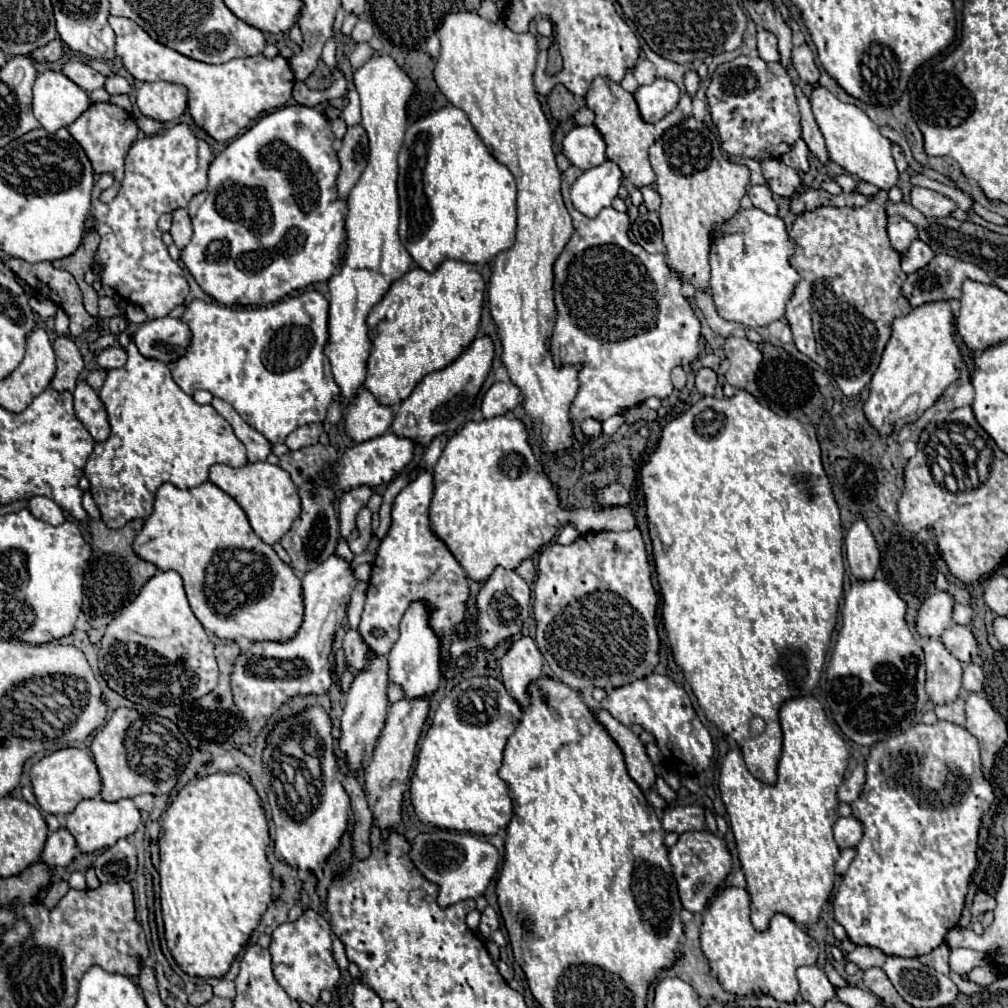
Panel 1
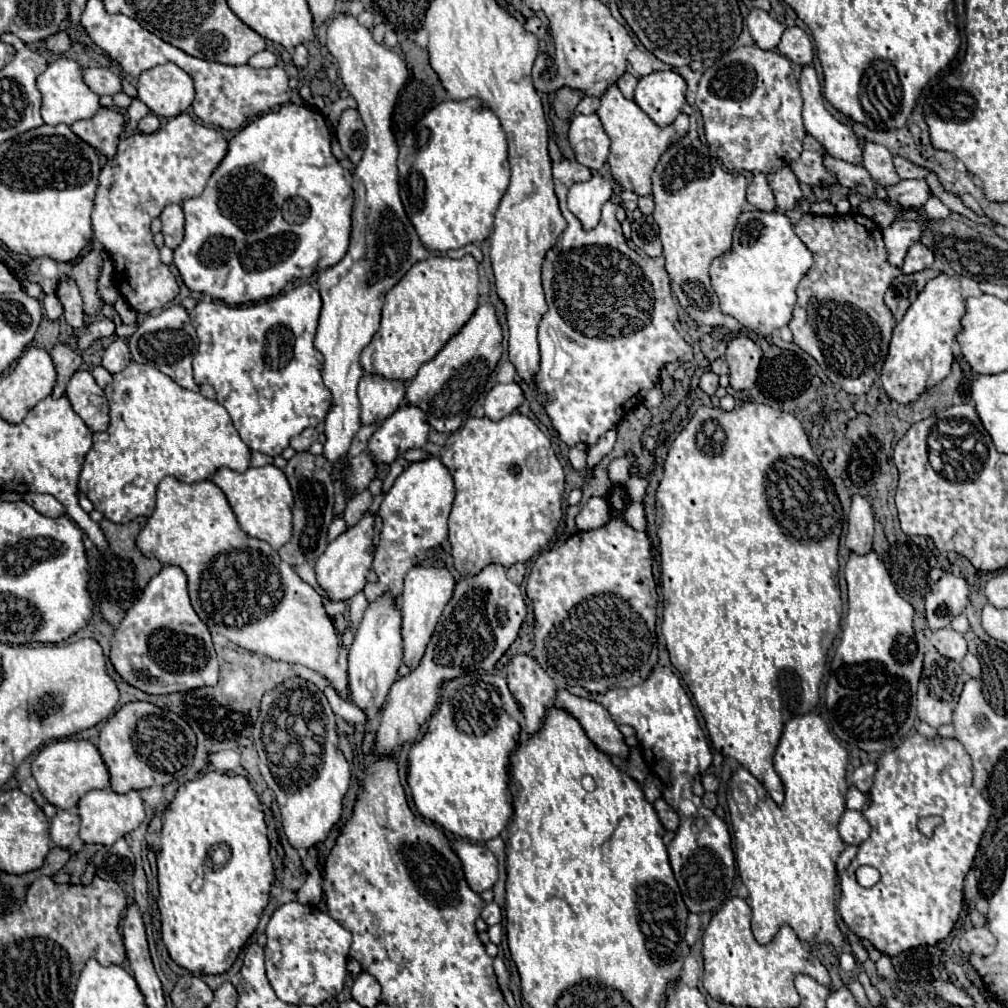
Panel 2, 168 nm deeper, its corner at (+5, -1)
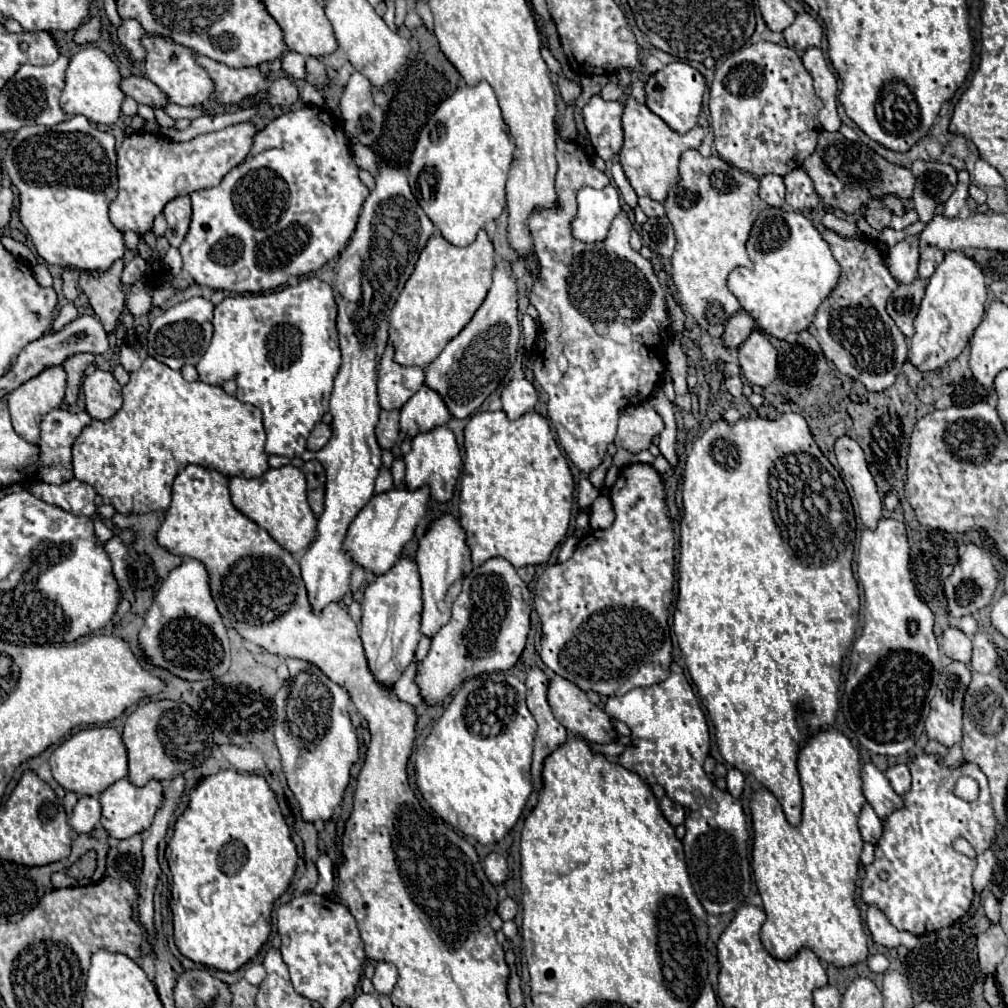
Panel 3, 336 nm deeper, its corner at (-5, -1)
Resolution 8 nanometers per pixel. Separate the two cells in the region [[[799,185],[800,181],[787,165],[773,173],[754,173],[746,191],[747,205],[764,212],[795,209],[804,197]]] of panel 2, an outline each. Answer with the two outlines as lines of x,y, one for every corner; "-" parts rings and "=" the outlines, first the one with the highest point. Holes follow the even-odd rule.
785,165
778,171
767,173
766,178
769,188
775,196
776,208
780,212
799,207
799,202
804,196
799,188
800,181
789,166
=
754,173
753,179
748,182
746,202
759,211
769,212
777,209
775,196
769,188
766,174

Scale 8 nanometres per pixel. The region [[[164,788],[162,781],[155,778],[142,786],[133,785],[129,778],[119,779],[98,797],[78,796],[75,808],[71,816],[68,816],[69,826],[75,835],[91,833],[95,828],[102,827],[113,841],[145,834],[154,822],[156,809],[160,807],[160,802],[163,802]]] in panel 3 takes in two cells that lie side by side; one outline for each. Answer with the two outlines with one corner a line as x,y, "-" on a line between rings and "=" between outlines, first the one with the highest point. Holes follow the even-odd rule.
129,778
119,779
100,795
102,805
100,827
106,830
113,841
147,833
154,822
156,809
160,807
160,802
163,802
164,788
162,781
155,778
151,778
151,781
142,786
133,785
=
78,796
77,804
71,816
68,816
69,826
72,827
75,835
91,833
95,828
100,827
101,813
100,796

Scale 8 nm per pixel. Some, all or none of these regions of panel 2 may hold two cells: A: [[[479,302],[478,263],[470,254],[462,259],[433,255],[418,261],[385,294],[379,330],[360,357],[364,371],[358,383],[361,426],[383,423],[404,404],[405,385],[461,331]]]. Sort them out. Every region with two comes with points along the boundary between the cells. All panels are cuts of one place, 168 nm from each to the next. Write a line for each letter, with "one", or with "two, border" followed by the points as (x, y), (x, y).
A: two, border (364, 374), (374, 374), (384, 378), (400, 380), (404, 385)

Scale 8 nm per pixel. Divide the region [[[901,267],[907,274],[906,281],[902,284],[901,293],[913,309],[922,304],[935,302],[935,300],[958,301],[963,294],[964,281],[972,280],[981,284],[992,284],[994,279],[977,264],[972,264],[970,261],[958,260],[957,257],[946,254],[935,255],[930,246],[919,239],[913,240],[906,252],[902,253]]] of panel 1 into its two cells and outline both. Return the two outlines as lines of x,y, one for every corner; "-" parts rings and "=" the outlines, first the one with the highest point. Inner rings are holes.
913,240
910,247
901,255
901,267
905,274
913,274
922,268
925,268
928,263
935,258
935,252
931,250
928,244
922,240
=
938,254
935,255
935,258
925,268
907,275
906,281
902,284
901,293
914,309
922,304
935,302
935,300
958,301
963,294
964,281
972,280
981,284
992,284
993,279
982,268
978,267
977,264
972,264
970,261
958,260
957,257
946,254

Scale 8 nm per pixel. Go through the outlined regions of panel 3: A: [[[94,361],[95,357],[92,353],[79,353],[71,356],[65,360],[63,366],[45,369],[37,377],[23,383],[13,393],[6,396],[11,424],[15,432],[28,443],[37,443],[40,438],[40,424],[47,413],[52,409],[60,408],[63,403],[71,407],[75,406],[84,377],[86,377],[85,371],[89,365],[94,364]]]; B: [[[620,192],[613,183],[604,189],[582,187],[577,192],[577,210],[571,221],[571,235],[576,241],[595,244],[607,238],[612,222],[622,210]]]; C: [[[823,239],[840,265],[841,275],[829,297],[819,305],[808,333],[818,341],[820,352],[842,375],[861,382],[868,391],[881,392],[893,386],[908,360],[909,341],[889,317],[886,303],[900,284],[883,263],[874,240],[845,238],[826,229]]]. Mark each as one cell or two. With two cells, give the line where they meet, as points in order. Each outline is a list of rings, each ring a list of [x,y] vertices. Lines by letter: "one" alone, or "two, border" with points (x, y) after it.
A: two, border (63, 366), (62, 369), (66, 381), (64, 402)
B: one
C: one

